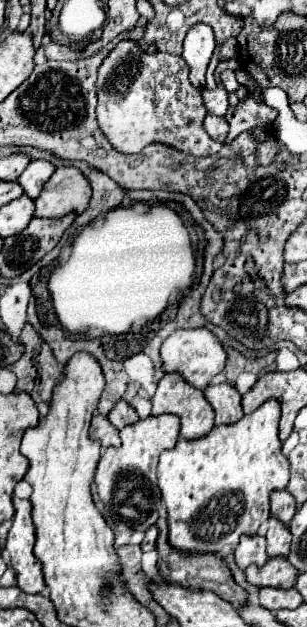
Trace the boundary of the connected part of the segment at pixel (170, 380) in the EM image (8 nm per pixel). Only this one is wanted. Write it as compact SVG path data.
M176 373L160 379L151 403L151 415L172 413L180 417L180 435L188 441L208 435L214 427L214 413L202 391L192 389Z

